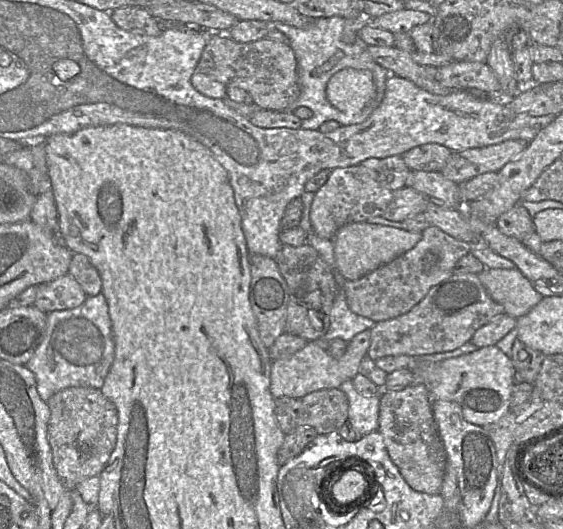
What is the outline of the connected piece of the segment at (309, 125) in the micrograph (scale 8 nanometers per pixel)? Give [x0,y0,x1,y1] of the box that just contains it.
[268,16,389,130]

